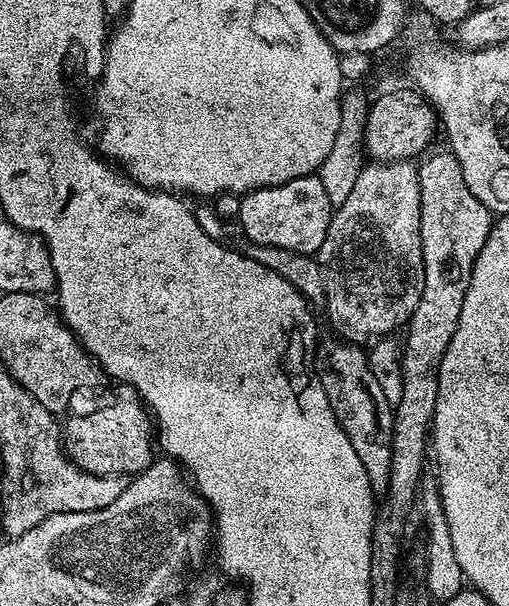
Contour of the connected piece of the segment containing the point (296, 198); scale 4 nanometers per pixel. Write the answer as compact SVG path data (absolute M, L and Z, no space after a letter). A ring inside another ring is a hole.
M309 175L243 194L238 225L244 228L251 244L316 255L322 247L322 239L326 239L333 212L334 207L319 176Z

